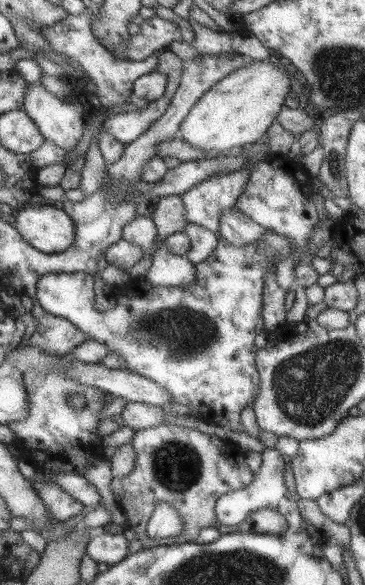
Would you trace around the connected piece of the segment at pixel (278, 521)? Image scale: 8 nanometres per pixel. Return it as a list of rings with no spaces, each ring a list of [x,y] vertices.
[[[261,508],[250,513],[245,520],[238,525],[232,525],[231,528],[239,532],[261,532],[261,534],[283,534],[287,528],[287,520],[283,514],[276,509]]]

